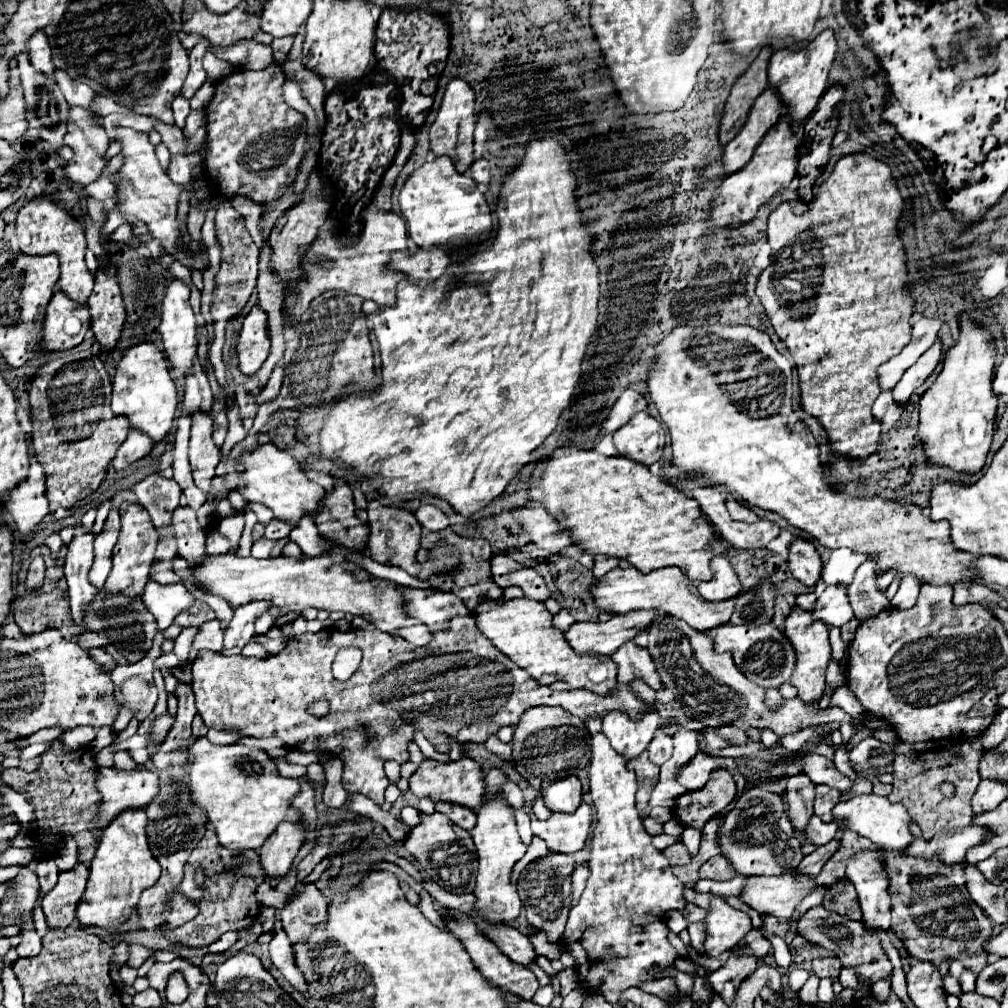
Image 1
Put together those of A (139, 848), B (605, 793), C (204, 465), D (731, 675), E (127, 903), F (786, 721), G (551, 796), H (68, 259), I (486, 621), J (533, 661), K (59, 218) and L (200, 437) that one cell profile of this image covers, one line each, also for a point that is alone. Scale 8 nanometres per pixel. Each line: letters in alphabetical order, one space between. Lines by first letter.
A E
B
C L
D F
G
H K
I J

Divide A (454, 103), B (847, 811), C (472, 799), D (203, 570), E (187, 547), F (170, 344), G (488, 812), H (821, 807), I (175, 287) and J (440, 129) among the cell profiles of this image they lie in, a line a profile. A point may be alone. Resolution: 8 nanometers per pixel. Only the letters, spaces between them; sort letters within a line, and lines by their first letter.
A J
B
C
D
E
F I
G
H

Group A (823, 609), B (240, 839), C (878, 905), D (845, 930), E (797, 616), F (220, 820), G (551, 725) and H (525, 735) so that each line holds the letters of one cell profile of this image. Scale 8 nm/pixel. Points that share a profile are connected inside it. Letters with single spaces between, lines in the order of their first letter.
A
B F
C
D
E
G H

